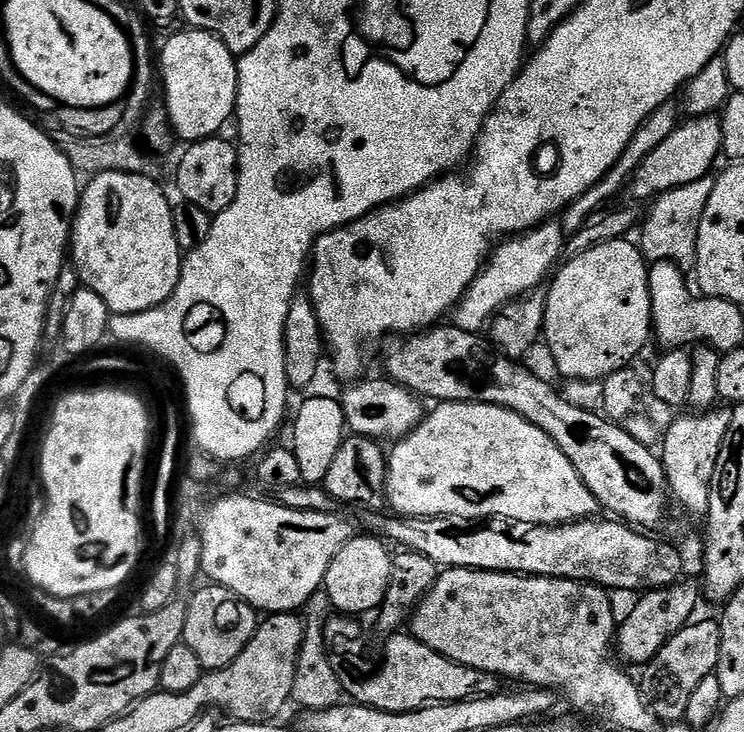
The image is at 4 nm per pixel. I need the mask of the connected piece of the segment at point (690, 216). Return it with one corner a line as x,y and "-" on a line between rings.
707,176
674,191
664,192
656,198
651,205
653,208
644,224
642,242
640,241
641,252
647,261
656,263
668,260
679,264
695,261
698,230
714,184
715,179

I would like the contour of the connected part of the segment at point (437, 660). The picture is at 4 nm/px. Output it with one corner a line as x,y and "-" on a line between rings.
392,634
387,637
388,645
384,648
384,661
377,672
369,676
344,676
343,687
353,692
355,699
372,708
381,708
383,712
413,712
430,704
449,704
459,700
471,700
473,696
491,696
497,691
498,680
491,672
479,672
465,664
454,662
438,654
430,646
411,634

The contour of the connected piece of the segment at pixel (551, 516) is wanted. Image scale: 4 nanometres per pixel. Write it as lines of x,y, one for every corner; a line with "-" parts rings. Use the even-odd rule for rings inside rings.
450,400
440,402
435,405
432,413
425,415
409,436
403,437
395,445
396,448
387,457
388,462
388,490
386,493
387,503
392,504
391,511
398,516
461,516
467,520
483,522
489,518
497,520
521,520
527,524
571,524
577,520
587,520
595,517
598,512
598,505
594,494
582,482
578,470
574,470
574,462
562,454
558,442
550,438
538,426
534,426
526,418
522,418
517,412
512,412
509,408
503,408
497,404
475,404
469,400

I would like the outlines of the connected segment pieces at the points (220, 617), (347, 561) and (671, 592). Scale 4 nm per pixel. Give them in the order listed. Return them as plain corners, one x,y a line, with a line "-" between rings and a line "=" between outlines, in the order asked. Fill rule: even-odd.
207,587
194,593
192,600
187,601
183,643
188,644
194,654
198,654
198,662
205,670
215,670
234,663
238,654
242,654
258,627
258,612
228,588
=
371,534
353,535
352,539
338,550
334,562
324,579
323,591
328,592
335,611
340,614
375,613
384,603
384,595
392,577
393,553
388,553
389,545
383,539
=
677,582
645,591
628,617
623,617
618,628
618,656
621,661
643,666
662,650
664,643
678,630
682,630
697,615
696,603
702,600
701,593
692,584
-
621,656
621,657
620,657
-
624,659
624,660
623,660

